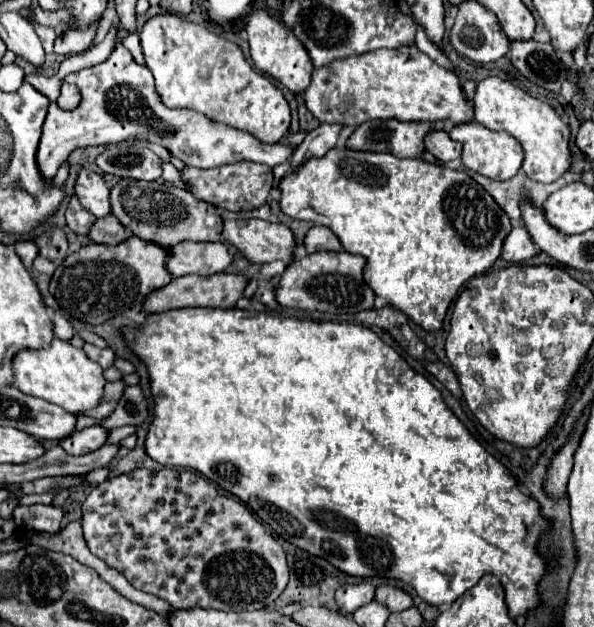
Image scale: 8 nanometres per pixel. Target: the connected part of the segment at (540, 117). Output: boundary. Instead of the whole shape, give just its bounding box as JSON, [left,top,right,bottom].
[475,76,571,182]

